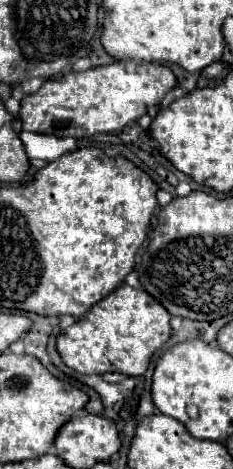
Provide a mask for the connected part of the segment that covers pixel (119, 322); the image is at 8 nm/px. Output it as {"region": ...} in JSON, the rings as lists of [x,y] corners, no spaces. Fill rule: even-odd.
{"region":[[[121,285],[105,299],[93,305],[89,313],[77,319],[69,329],[57,335],[57,351],[63,363],[85,375],[101,375],[117,371],[129,377],[139,377],[149,367],[151,355],[169,339],[169,313],[149,297],[141,287]]]}

